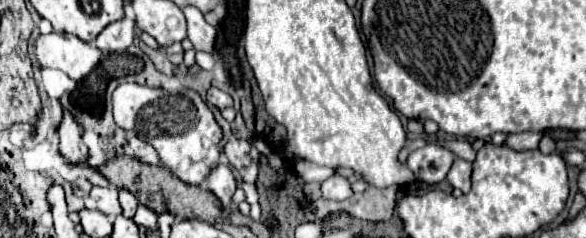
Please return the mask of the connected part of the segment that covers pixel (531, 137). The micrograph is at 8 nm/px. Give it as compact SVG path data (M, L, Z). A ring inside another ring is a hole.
M522 132L522 134L510 134L506 140L506 146L512 150L536 150L544 132Z

